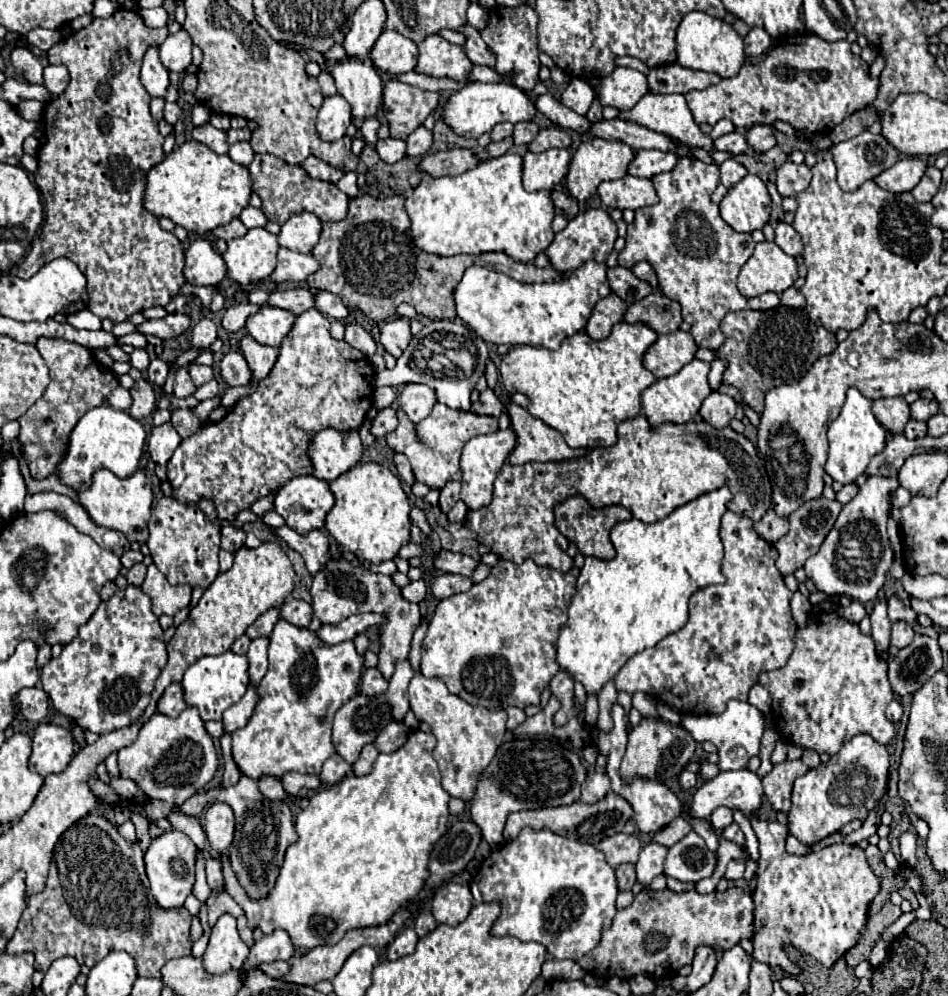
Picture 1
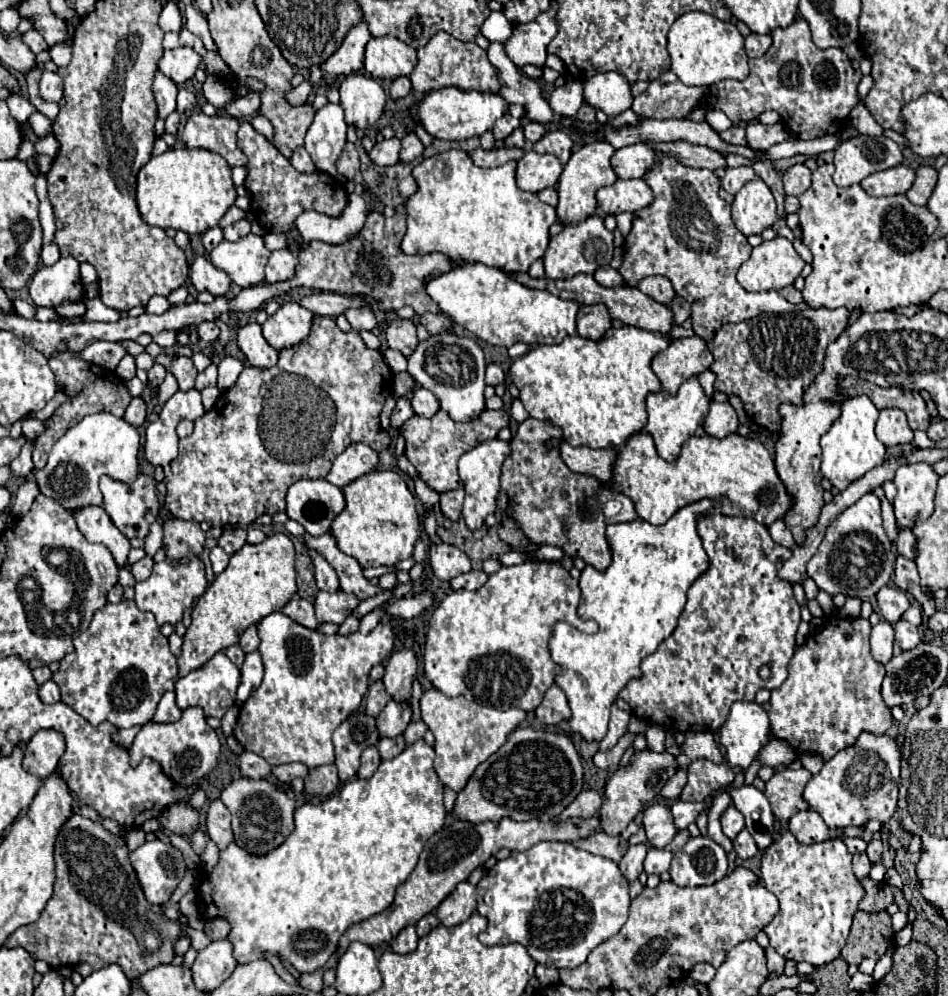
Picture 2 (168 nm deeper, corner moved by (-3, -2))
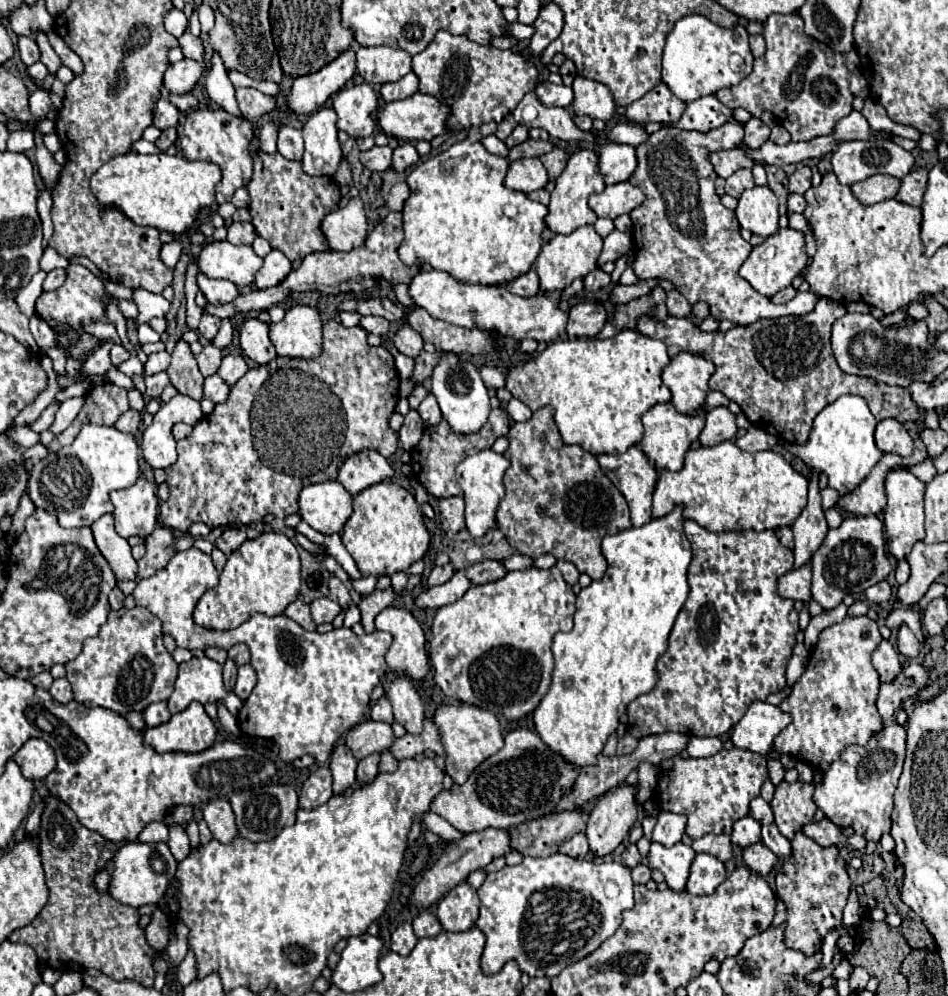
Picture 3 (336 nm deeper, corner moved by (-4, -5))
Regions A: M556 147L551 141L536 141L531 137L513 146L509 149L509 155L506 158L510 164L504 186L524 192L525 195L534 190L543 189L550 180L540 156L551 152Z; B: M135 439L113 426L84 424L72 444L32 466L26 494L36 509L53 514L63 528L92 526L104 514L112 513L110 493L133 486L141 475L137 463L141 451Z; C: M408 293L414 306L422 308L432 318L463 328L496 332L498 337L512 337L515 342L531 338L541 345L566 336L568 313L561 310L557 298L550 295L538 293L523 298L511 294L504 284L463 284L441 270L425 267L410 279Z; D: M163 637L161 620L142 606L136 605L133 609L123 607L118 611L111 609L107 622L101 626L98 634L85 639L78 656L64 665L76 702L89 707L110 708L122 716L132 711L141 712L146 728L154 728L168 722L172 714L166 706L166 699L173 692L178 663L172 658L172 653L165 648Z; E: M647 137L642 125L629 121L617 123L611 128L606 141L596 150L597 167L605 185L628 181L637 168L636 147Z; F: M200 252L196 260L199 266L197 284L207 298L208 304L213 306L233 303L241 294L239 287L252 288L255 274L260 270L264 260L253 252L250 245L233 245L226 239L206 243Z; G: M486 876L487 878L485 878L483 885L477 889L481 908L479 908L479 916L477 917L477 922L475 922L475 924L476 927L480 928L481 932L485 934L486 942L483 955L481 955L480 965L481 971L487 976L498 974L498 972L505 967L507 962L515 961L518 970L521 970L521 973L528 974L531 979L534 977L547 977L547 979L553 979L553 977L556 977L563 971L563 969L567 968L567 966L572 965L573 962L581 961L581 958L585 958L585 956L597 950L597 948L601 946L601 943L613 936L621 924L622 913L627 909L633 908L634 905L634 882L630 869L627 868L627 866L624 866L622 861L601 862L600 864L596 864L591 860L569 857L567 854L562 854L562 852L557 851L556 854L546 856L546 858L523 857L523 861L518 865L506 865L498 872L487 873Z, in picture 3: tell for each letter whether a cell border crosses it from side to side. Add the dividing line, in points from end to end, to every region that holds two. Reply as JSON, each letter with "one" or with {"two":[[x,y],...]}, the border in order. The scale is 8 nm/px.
{"A":{"two":[[539,157],[521,157],[509,162]]},"B":"one","C":"one","D":{"two":[[165,701],[154,701],[142,713]]},"E":{"two":[[606,139],[620,143],[629,143],[635,147]]},"F":{"two":[[199,273],[203,273],[208,277],[228,279],[238,287]]},"G":"one"}

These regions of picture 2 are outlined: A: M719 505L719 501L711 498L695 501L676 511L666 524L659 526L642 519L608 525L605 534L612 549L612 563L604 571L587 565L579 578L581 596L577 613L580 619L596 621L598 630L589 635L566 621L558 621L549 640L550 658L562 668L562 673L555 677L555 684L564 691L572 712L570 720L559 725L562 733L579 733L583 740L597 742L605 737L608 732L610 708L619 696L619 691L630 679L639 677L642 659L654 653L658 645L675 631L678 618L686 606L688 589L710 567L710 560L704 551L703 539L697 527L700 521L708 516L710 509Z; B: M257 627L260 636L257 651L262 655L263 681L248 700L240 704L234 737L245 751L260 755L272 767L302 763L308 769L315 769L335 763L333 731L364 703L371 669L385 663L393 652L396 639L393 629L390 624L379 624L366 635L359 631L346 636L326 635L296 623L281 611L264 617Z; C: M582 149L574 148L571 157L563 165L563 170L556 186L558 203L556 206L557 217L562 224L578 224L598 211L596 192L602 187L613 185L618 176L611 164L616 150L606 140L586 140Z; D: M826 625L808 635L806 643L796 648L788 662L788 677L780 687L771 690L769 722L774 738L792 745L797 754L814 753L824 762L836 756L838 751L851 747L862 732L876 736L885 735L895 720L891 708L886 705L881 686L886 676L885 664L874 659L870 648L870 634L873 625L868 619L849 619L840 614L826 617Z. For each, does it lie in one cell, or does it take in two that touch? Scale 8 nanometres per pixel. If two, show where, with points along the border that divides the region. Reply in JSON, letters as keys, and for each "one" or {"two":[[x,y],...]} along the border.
{"A":"one","B":"one","C":"one","D":"one"}

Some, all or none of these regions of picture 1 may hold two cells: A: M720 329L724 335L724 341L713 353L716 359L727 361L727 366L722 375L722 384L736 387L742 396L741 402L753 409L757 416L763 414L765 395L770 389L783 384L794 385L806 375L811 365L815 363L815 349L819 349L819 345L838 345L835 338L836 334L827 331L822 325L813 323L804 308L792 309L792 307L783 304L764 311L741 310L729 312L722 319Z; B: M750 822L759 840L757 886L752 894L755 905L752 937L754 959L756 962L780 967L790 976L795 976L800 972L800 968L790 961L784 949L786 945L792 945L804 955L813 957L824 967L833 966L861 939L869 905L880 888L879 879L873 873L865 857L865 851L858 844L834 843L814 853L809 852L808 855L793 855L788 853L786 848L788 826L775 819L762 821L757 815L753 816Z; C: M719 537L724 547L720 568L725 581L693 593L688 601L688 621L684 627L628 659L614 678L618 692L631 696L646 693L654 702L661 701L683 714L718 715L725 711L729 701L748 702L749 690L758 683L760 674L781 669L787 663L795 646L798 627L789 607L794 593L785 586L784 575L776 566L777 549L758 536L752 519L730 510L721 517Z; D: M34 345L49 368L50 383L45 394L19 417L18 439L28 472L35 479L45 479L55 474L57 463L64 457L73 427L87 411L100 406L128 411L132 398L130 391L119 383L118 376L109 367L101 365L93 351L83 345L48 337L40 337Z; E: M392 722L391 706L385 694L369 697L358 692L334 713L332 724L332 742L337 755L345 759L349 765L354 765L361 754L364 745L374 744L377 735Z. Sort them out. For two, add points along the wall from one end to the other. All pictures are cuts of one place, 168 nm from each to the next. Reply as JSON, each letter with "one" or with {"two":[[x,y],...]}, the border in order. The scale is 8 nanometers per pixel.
{"A":"one","B":"one","C":"one","D":"one","E":"one"}

